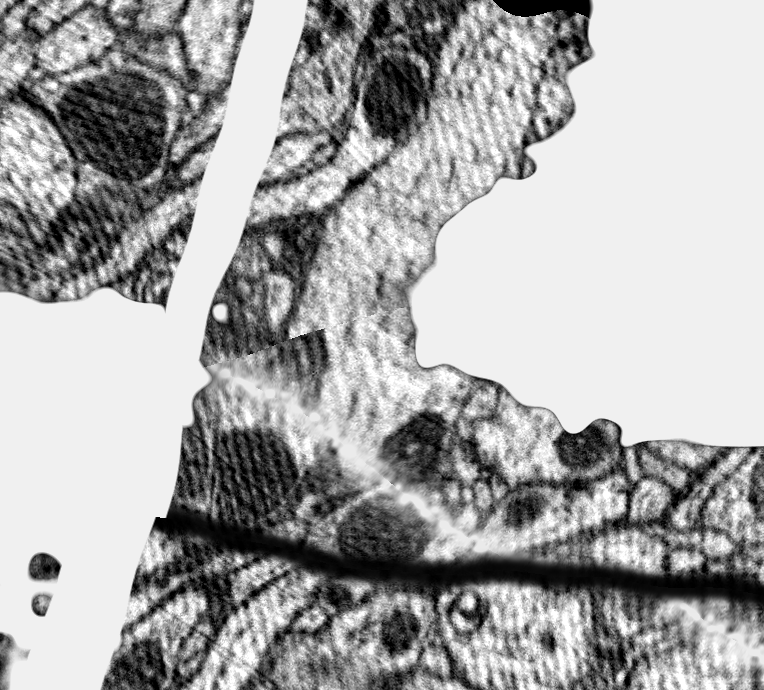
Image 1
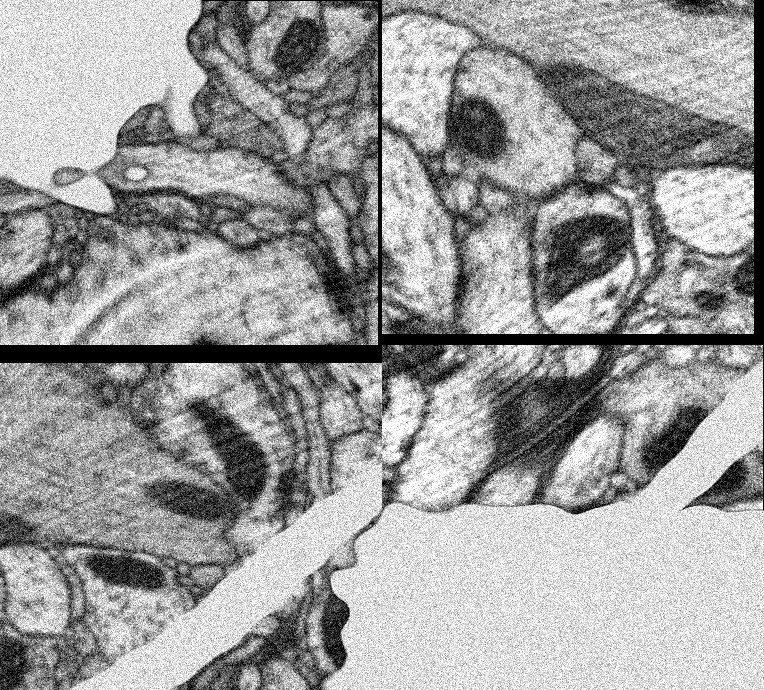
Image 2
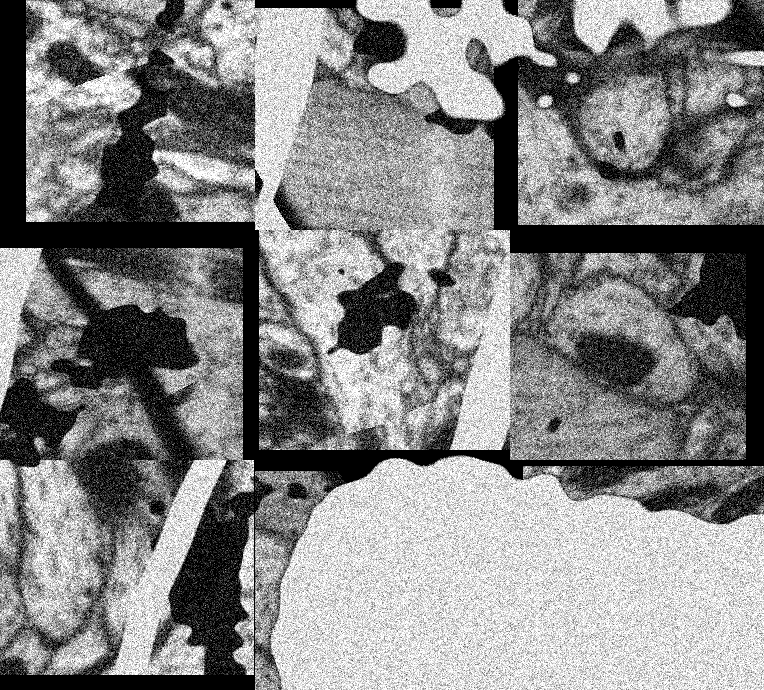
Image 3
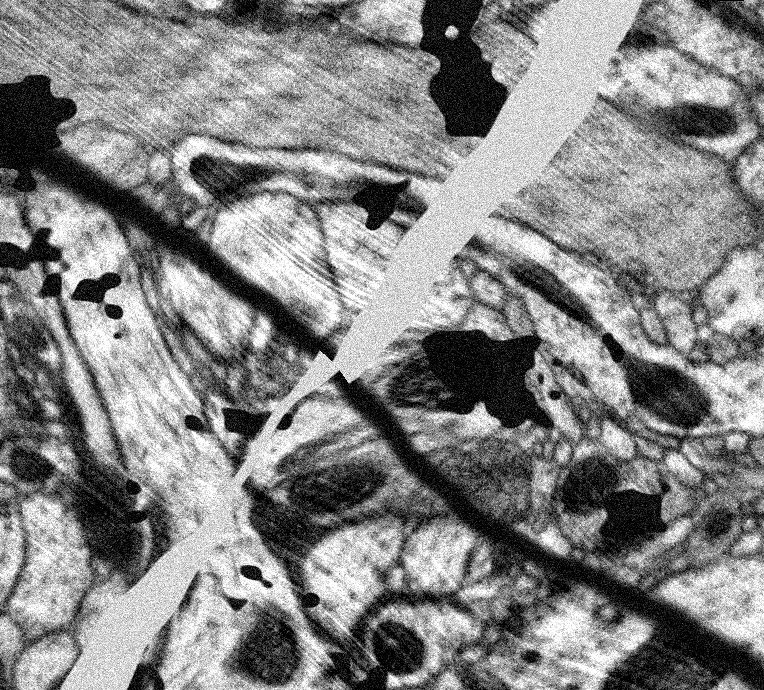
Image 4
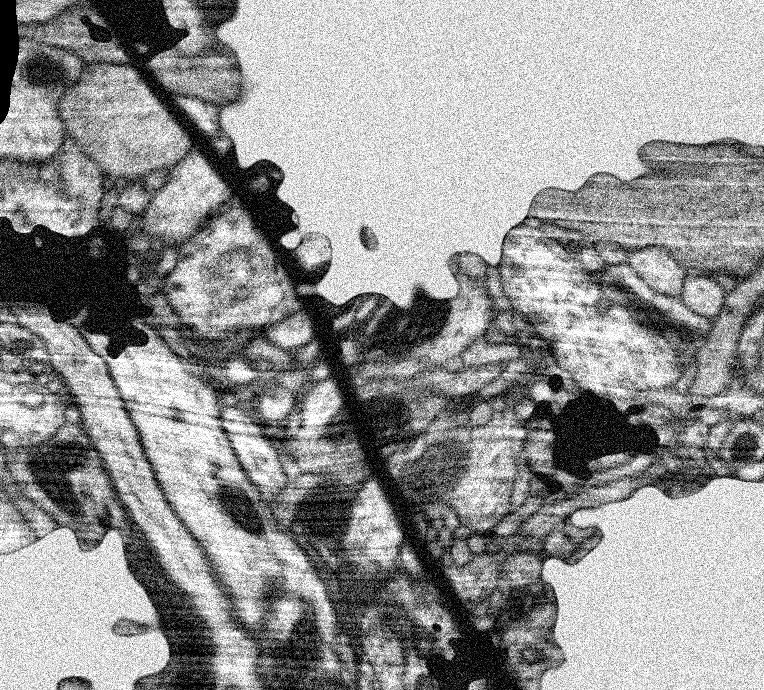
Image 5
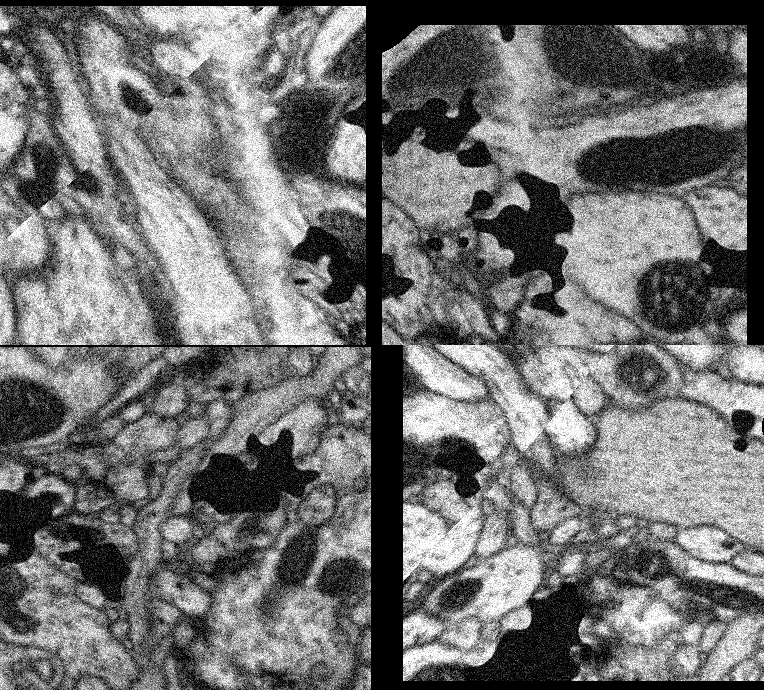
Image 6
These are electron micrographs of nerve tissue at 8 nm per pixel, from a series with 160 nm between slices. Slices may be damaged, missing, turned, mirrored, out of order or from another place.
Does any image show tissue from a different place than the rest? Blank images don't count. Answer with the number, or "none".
1

